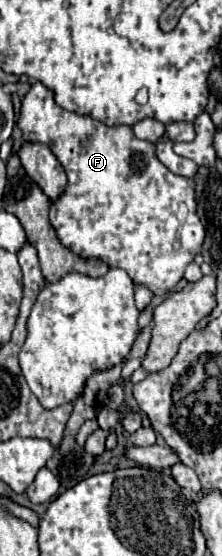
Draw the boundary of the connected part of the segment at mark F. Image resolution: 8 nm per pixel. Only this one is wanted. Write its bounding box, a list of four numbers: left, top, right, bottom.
[18,82,204,296]

